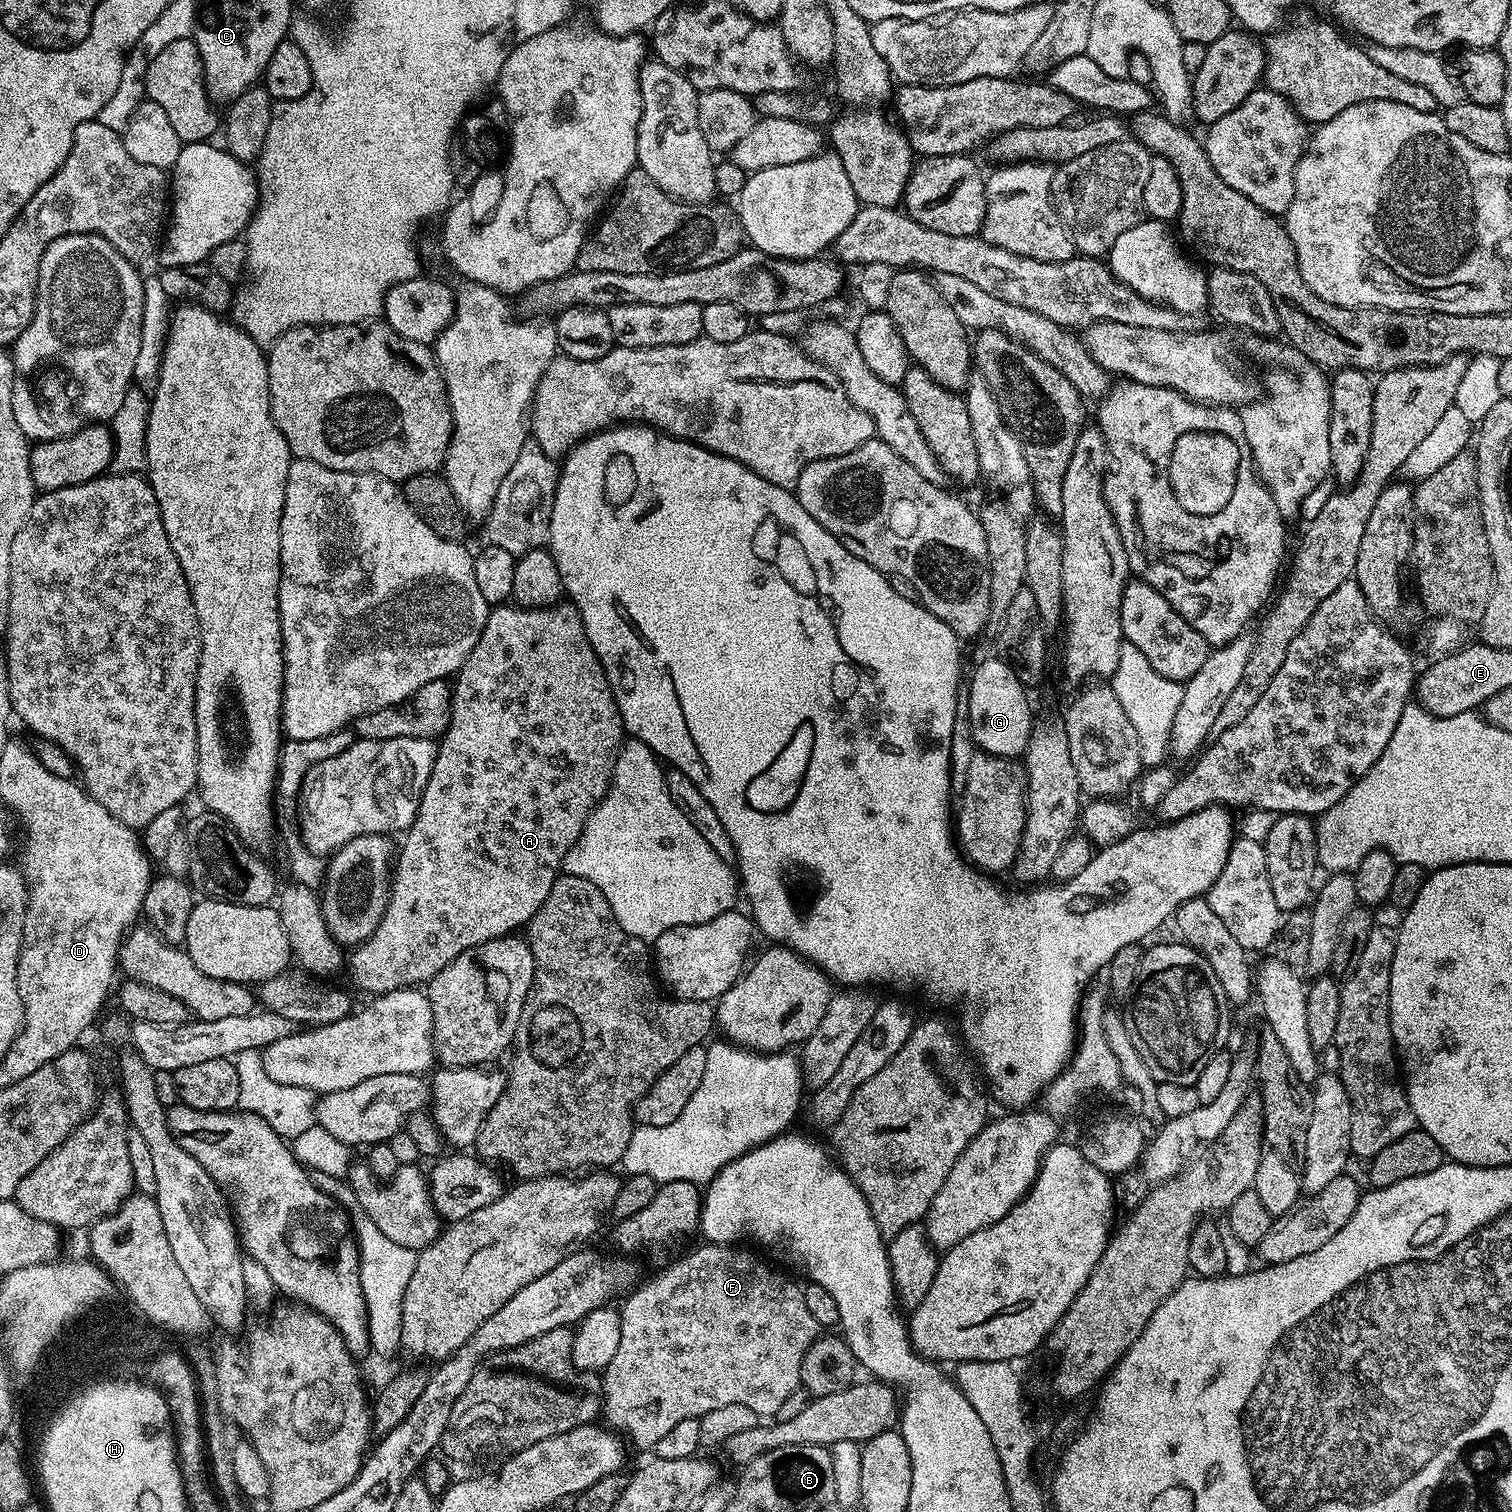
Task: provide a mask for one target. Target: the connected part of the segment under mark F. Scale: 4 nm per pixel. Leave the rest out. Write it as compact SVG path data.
M701 1243L701 1248L693 1250L689 1256L673 1262L669 1268L664 1268L653 1280L648 1280L624 1305L619 1305L621 1324L621 1338L614 1358L602 1372L604 1377L604 1394L602 1393L602 1416L613 1424L611 1427L617 1433L623 1434L636 1448L655 1449L656 1443L678 1422L699 1420L700 1417L710 1414L710 1410L722 1410L722 1406L750 1406L758 1418L775 1417L778 1406L786 1402L789 1394L801 1387L800 1371L802 1358L806 1350L821 1335L822 1329L818 1322L814 1322L814 1314L806 1310L804 1289L795 1284L788 1276L780 1272L772 1272L772 1268L764 1260L759 1260L752 1252L747 1252L744 1246L729 1246L726 1244Z

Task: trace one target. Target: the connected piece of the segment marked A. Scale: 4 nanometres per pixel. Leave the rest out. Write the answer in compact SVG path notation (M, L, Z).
M505 602L499 606L493 607L491 611L489 611L488 617L486 618L486 626L482 630L482 634L478 638L474 650L470 650L466 662L460 667L459 672L455 673L454 687L452 690L452 720L448 724L448 729L444 732L443 736L439 737L434 770L430 770L430 778L426 782L426 790L420 799L418 814L414 818L414 822L409 826L407 832L403 833L402 840L404 840L404 845L402 845L401 848L399 845L398 855L394 860L392 883L388 894L388 906L384 911L382 922L376 928L376 933L368 940L365 940L363 944L353 947L350 955L347 957L346 973L348 972L349 978L352 979L353 986L360 992L369 992L367 995L375 998L390 994L399 988L416 988L417 986L427 985L428 981L434 979L443 968L450 966L450 962L454 962L454 958L458 958L458 954L462 954L468 948L478 946L482 942L490 942L499 936L515 933L517 930L523 929L528 925L530 918L534 918L534 914L538 914L542 902L546 902L546 898L554 886L556 877L561 875L566 854L570 850L570 846L574 846L576 840L582 834L584 824L588 821L588 816L595 810L597 804L600 803L600 799L607 794L608 787L612 781L612 771L614 770L616 759L618 758L618 754L620 753L625 739L624 723L620 717L618 706L614 702L614 694L610 690L610 682L606 678L602 662L594 654L594 646L590 646L590 642L586 638L586 626L582 622L582 614L580 611L578 611L571 602L551 604L549 608L522 608L512 602Z

